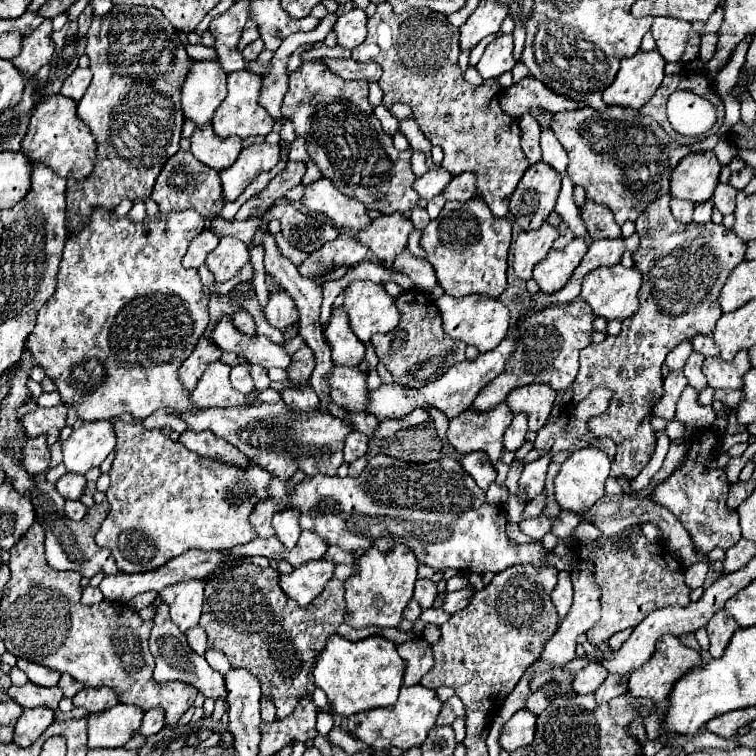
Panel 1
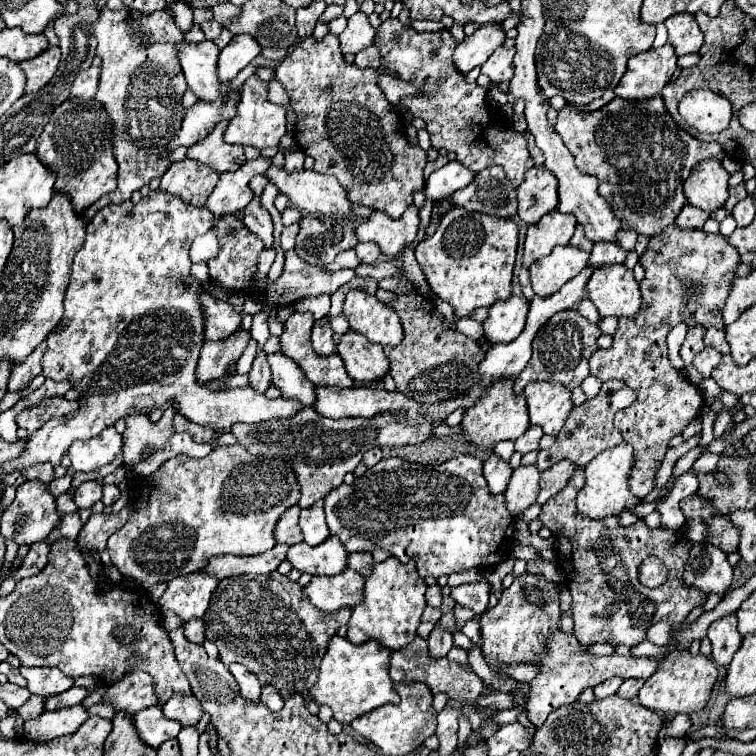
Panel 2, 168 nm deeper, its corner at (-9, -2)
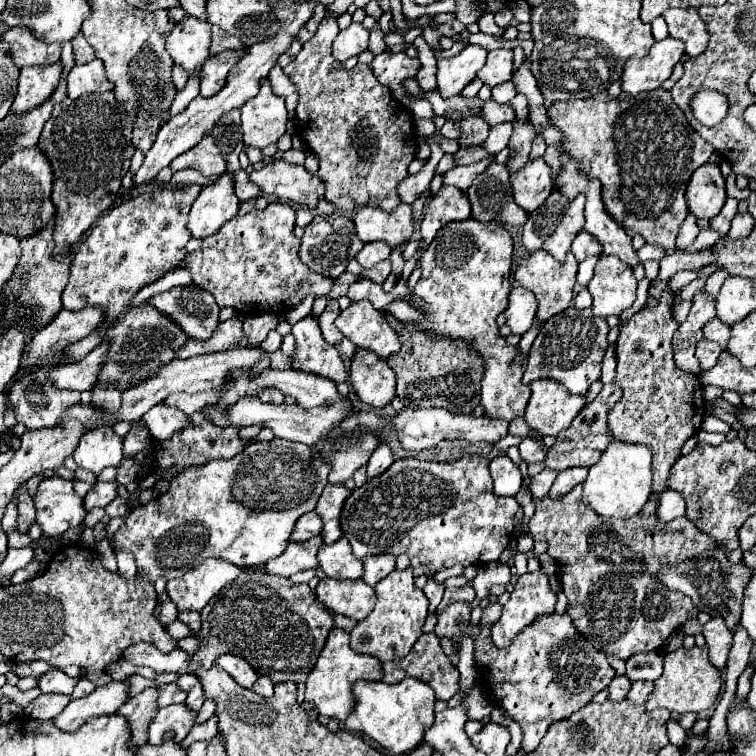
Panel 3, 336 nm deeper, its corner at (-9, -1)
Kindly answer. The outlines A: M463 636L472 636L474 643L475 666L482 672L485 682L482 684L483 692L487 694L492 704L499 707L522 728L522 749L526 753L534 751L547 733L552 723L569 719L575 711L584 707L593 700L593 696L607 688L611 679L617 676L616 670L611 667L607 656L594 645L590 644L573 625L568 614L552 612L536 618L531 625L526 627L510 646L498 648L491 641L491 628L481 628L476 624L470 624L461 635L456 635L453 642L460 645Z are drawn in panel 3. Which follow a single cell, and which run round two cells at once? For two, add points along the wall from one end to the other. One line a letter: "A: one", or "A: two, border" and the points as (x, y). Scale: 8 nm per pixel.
A: one

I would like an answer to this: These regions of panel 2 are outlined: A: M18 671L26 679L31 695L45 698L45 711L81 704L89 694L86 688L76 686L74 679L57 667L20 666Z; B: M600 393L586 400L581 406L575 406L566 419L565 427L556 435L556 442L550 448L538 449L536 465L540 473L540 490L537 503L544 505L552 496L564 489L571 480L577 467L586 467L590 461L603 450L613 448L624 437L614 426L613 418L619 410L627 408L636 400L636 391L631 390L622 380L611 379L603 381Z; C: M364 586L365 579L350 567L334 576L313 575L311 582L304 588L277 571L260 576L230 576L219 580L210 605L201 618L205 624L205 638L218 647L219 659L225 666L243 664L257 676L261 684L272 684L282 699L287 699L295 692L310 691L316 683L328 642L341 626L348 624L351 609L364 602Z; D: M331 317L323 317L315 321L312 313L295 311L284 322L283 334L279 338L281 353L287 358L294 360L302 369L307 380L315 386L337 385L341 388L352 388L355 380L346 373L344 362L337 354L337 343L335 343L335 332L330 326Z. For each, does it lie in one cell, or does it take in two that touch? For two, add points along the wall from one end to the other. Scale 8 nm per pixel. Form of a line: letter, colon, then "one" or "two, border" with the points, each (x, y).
A: two, border (74, 685), (59, 693), (45, 699)
B: two, border (577, 466), (570, 459), (565, 458), (541, 473)
C: two, border (303, 588), (305, 596), (319, 609), (326, 612), (340, 608), (350, 609)
D: two, border (315, 321), (310, 332), (311, 347), (319, 355), (336, 353)

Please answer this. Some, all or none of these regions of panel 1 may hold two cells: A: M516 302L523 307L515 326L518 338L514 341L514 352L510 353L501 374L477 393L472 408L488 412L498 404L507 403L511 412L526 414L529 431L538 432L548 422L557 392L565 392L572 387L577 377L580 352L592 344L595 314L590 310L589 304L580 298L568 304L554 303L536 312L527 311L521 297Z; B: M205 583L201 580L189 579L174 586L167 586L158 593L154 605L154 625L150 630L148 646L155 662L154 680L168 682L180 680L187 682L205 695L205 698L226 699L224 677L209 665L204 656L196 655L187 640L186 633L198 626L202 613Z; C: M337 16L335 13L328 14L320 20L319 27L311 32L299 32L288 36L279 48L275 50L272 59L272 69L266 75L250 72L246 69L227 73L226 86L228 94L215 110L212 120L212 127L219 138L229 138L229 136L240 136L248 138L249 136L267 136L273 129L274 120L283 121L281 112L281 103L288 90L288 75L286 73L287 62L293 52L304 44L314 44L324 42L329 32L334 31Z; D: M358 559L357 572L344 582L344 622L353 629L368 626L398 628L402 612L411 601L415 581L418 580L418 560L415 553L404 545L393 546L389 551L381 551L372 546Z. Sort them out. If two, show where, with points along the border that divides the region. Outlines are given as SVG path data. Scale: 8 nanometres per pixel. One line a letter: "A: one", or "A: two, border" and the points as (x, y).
A: two, border (557, 391), (546, 383), (527, 383), (515, 387), (506, 396), (506, 402)
B: two, border (158, 597), (168, 606), (170, 619), (185, 633)
C: two, border (263, 77), (261, 79), (259, 102), (274, 119)
D: one

